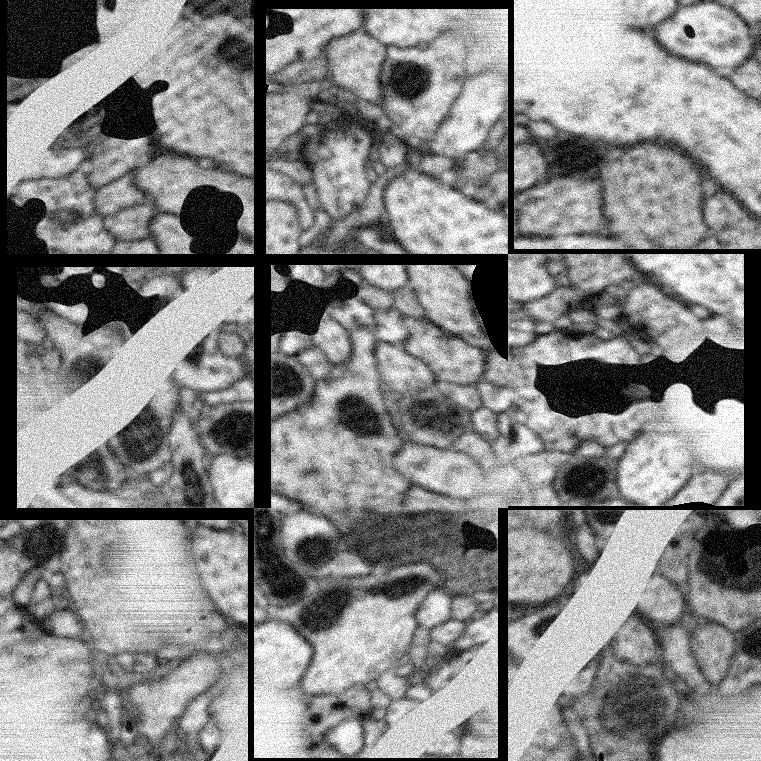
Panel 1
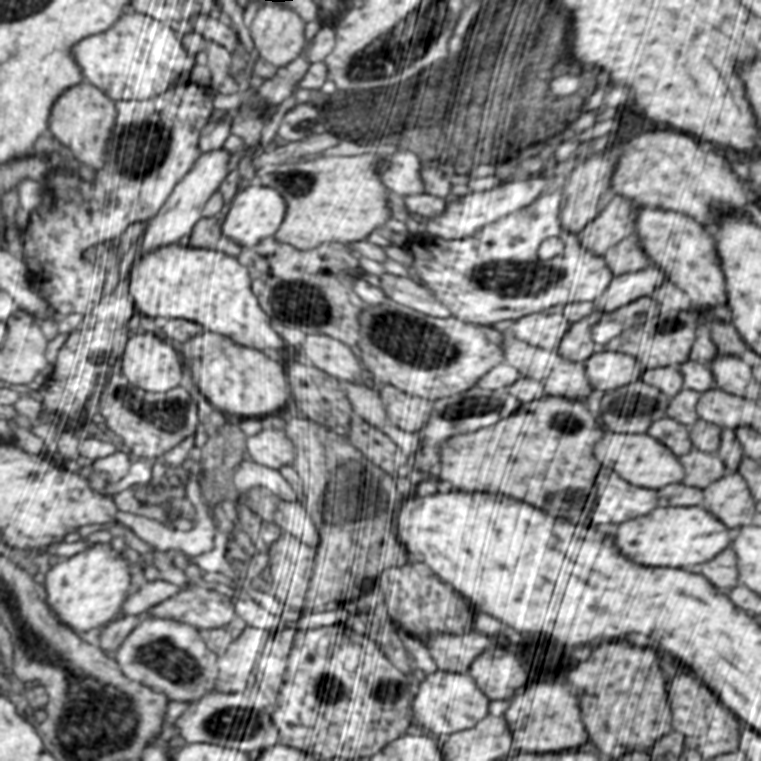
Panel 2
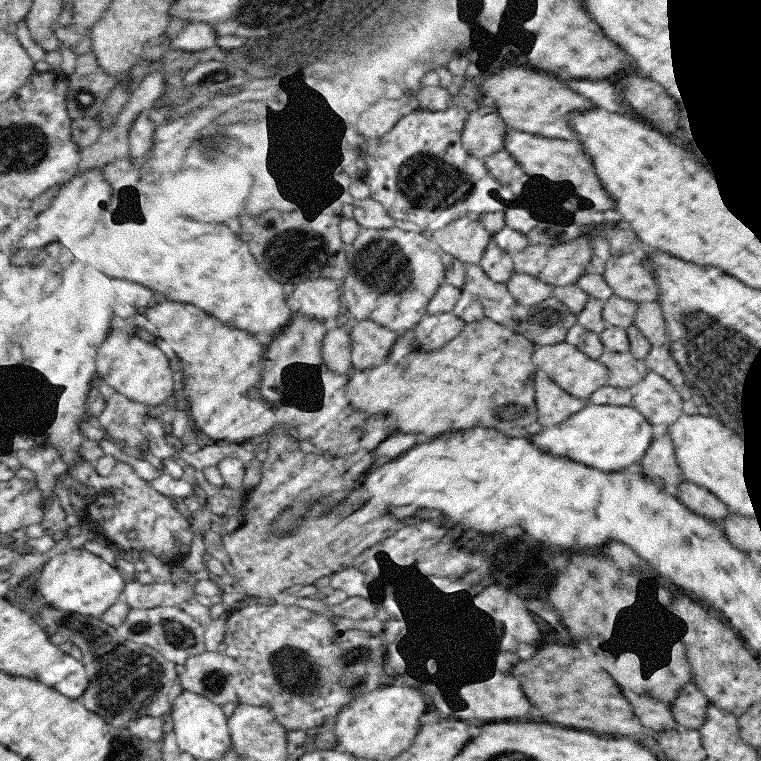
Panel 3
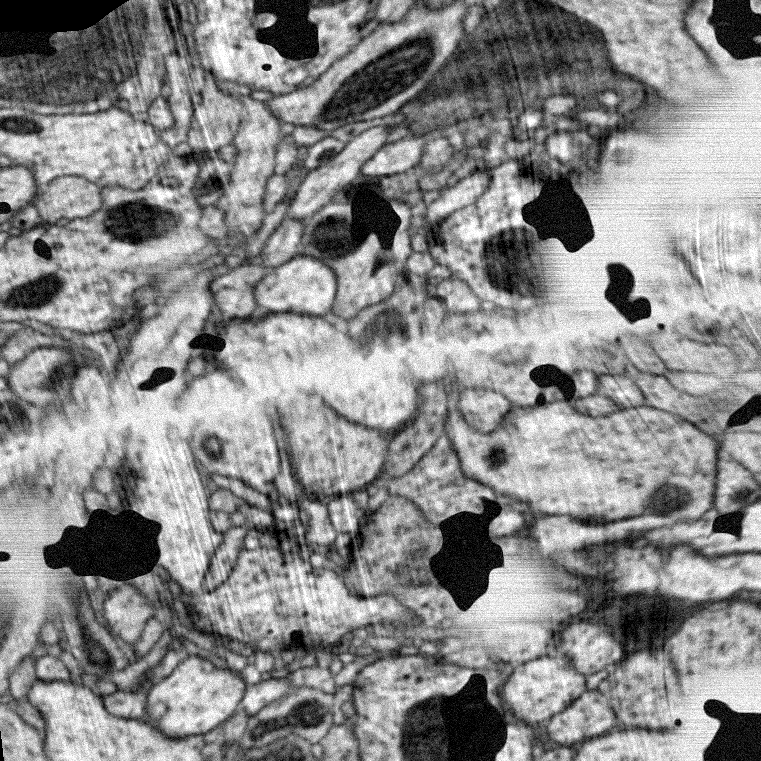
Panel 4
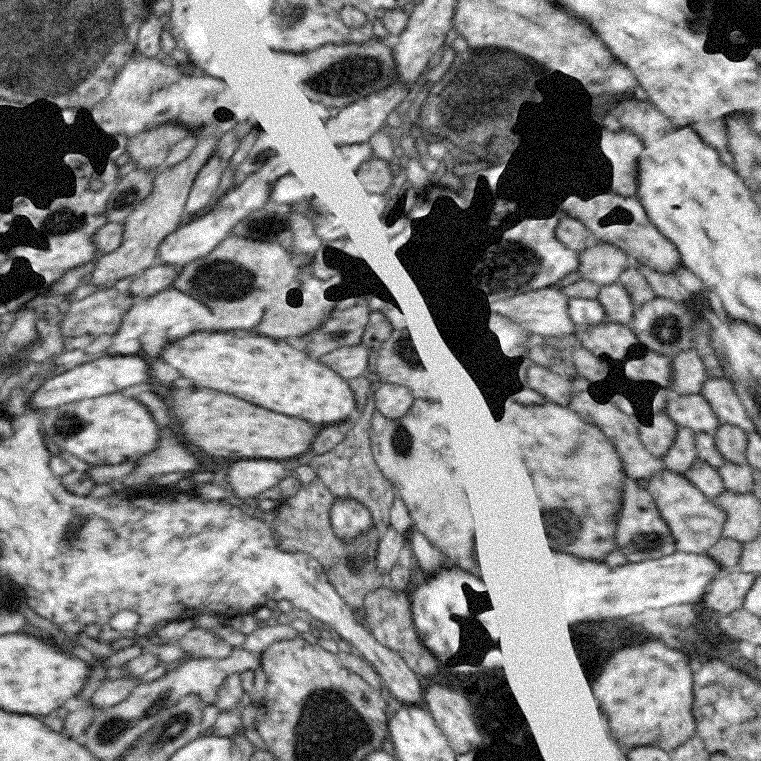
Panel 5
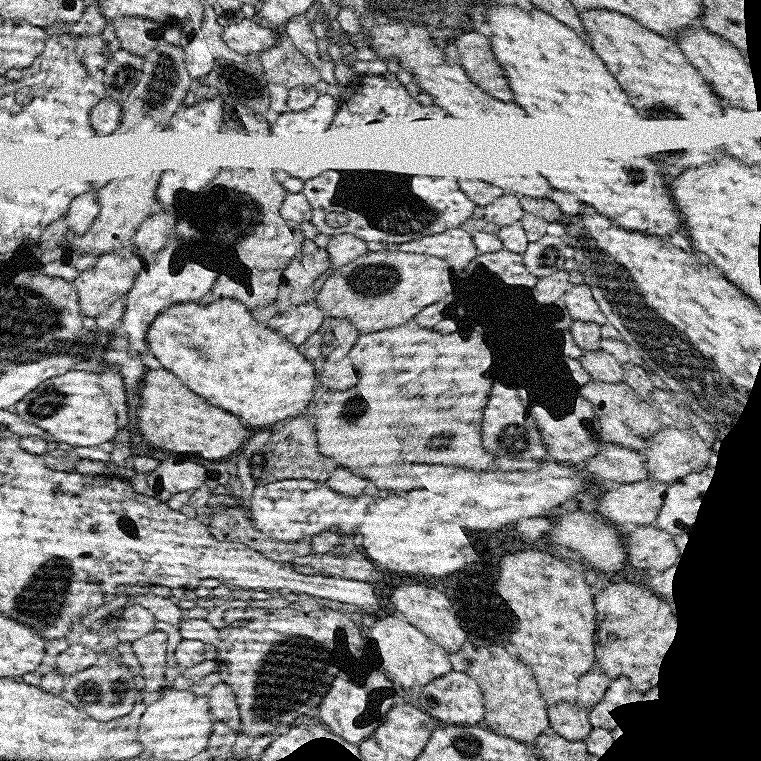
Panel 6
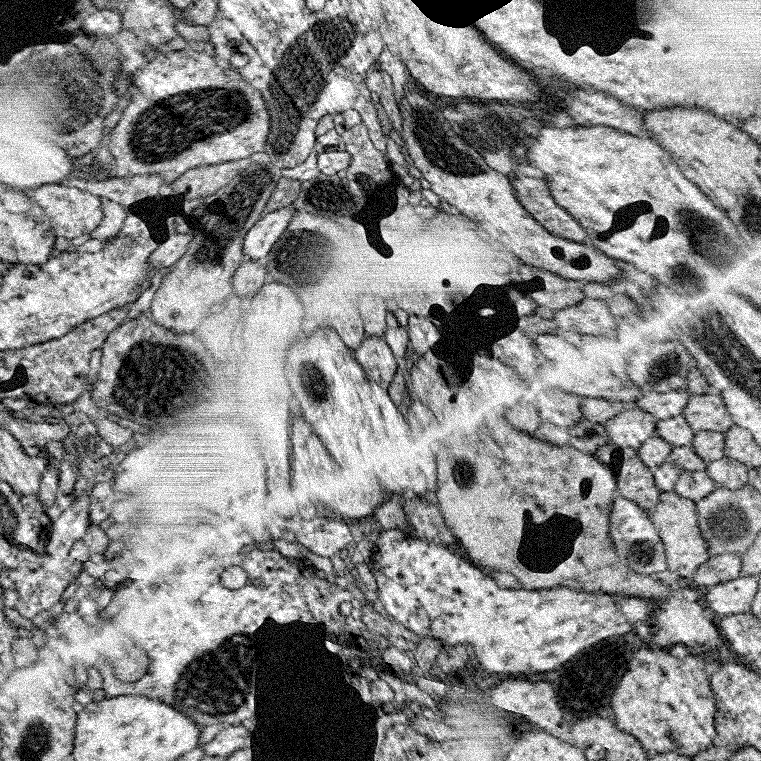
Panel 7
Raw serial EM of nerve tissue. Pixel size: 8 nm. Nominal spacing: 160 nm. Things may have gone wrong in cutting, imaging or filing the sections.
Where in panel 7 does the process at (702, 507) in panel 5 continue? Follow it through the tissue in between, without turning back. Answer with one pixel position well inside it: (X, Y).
(677, 518)

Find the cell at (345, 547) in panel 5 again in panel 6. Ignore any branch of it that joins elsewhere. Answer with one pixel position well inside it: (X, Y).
(232, 526)

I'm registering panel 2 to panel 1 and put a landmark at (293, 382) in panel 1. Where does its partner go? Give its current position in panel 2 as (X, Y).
(501, 404)

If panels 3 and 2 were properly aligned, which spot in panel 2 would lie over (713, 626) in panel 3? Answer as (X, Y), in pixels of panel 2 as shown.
(697, 680)

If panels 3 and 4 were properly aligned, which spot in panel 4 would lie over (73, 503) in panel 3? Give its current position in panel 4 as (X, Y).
(192, 595)

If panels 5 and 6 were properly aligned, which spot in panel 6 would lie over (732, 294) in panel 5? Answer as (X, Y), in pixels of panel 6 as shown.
(611, 221)

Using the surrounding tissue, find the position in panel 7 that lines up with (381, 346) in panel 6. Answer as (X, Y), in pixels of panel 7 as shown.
(483, 446)

